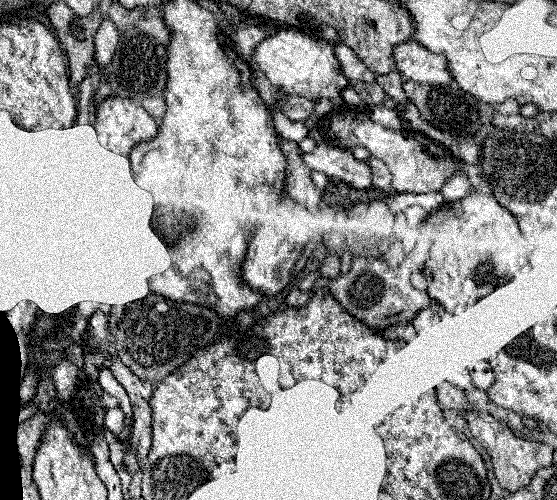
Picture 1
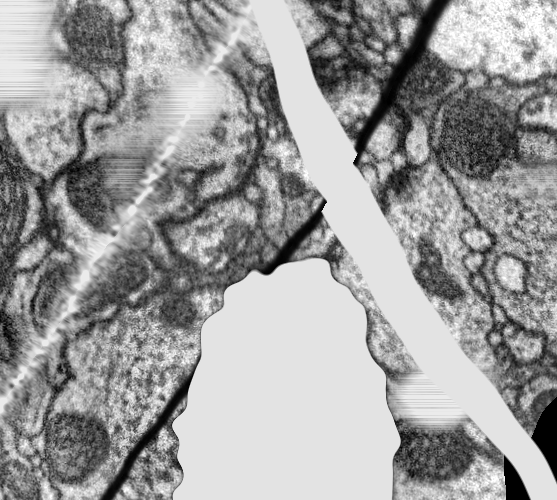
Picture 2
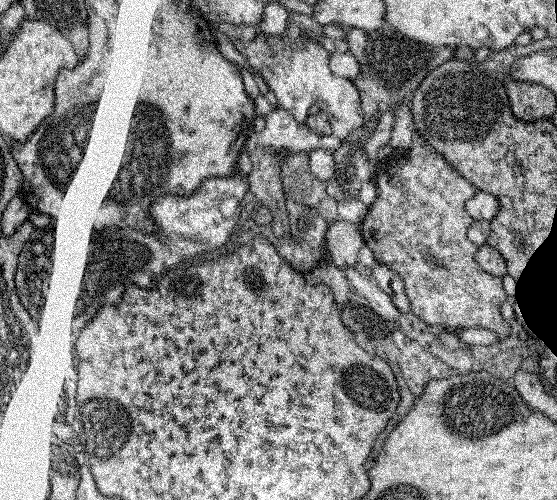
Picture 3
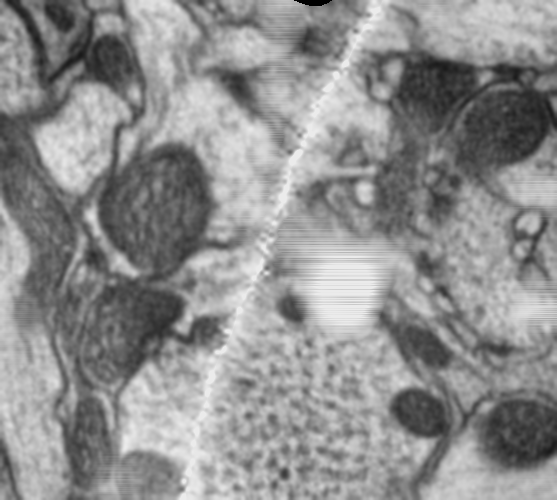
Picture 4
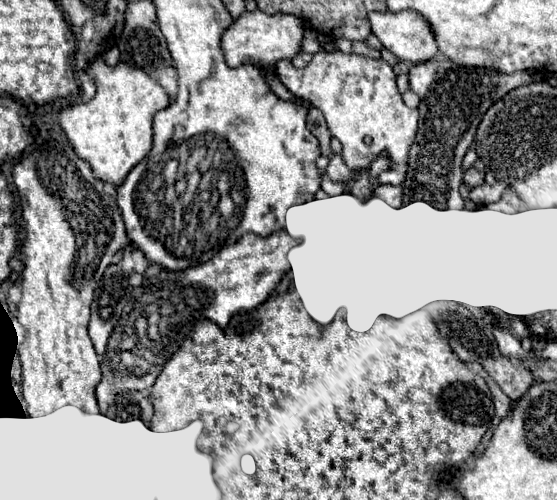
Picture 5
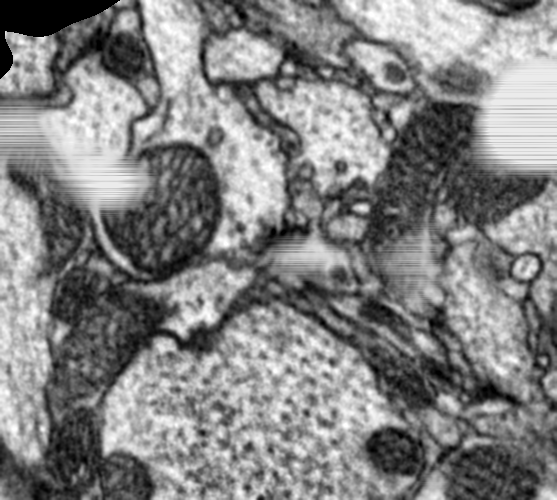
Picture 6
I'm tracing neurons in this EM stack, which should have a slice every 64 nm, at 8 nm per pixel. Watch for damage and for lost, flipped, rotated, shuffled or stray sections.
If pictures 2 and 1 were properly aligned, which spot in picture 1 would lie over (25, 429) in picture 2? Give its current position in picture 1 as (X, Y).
(127, 484)

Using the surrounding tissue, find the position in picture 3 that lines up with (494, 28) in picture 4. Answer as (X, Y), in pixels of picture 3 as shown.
(453, 7)

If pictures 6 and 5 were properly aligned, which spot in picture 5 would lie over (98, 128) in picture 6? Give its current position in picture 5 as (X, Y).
(122, 122)

